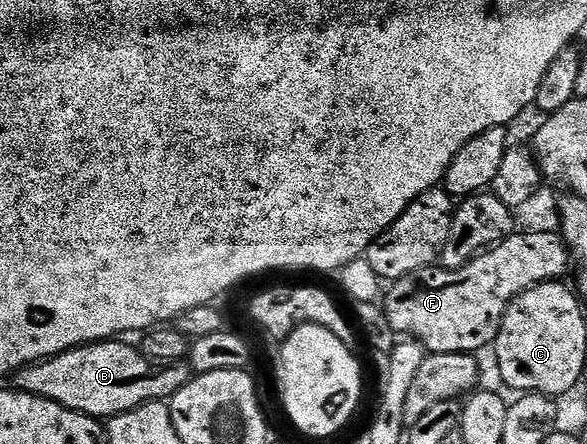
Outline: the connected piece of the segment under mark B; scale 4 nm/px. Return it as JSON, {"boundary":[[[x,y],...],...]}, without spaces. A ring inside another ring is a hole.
{"boundary":[[[122,339],[95,341],[92,345],[82,345],[78,349],[69,349],[55,357],[50,357],[36,365],[27,365],[16,374],[17,388],[24,393],[37,397],[47,397],[77,413],[83,413],[95,419],[109,419],[124,411],[132,411],[149,401],[166,401],[173,397],[180,387],[190,382],[192,370],[186,361],[177,361],[171,365],[159,365],[157,361],[149,361],[141,348],[125,345]]]}

